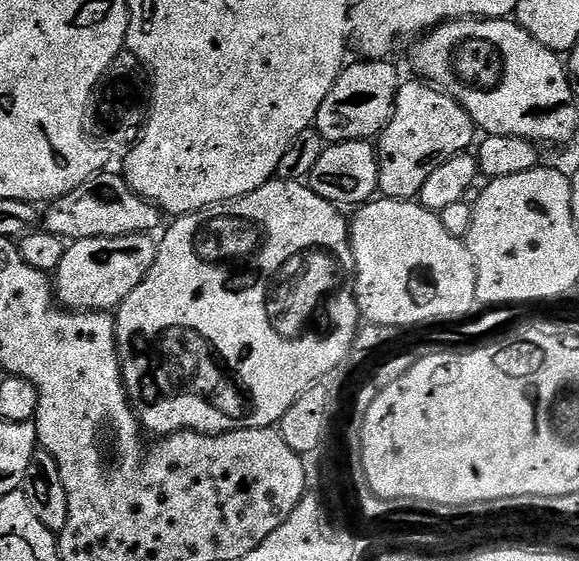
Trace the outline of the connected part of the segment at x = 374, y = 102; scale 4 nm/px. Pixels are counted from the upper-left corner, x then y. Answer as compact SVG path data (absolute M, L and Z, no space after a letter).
M359 59L359 64L347 63L336 78L336 86L328 90L324 106L320 106L313 127L317 128L323 141L330 144L352 142L353 140L373 141L390 121L394 110L400 77L398 68L389 59Z

